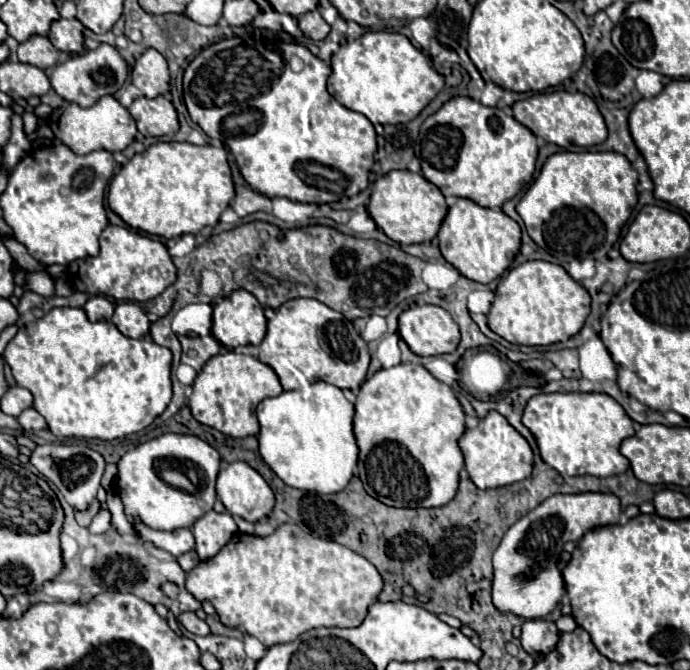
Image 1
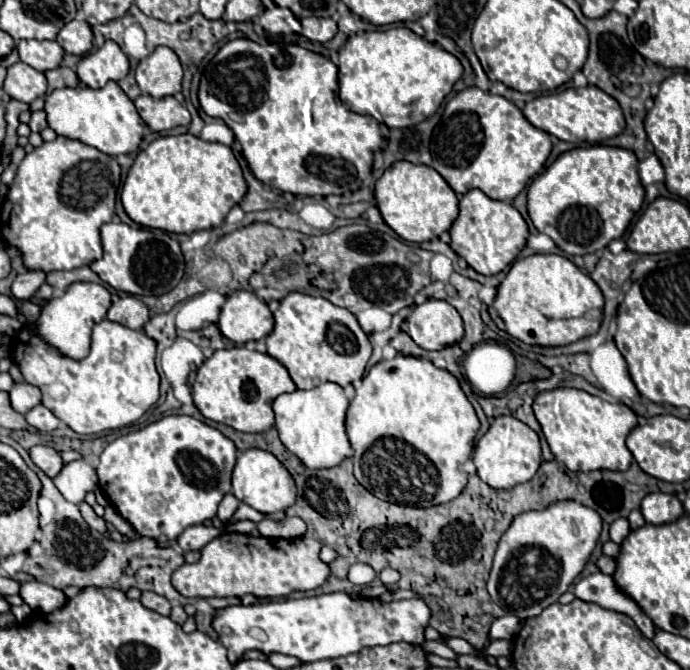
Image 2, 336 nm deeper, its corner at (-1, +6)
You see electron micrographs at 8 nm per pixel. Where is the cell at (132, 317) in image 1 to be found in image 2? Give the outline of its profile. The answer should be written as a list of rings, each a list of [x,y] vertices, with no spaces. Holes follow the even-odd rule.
[[[124,296],[116,304],[110,306],[108,320],[124,324],[134,330],[142,330],[144,324],[150,320],[150,314],[148,314],[148,308],[142,300],[134,298],[134,296]]]

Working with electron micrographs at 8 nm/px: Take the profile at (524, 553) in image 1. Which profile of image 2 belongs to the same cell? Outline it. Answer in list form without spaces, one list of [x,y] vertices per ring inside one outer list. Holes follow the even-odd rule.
[[[560,500],[542,510],[518,514],[502,534],[488,578],[488,594],[504,612],[522,620],[558,602],[582,572],[602,530],[600,514],[578,500]]]

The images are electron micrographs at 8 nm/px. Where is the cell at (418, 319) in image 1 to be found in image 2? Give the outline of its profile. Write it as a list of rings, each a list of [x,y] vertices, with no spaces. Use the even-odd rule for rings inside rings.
[[[426,300],[408,314],[408,334],[424,350],[442,350],[462,340],[464,326],[454,306],[444,300]]]

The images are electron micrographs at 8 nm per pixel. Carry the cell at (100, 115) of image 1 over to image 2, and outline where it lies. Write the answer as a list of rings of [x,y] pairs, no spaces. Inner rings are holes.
[[[108,82],[100,90],[92,90],[86,86],[54,90],[46,96],[44,110],[48,114],[48,126],[58,136],[80,140],[108,156],[136,152],[146,130],[146,124],[138,116],[132,100],[122,92],[122,88],[116,82]]]

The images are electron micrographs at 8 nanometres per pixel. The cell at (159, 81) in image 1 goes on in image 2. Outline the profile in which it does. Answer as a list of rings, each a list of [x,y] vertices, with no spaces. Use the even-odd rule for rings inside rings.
[[[158,46],[152,54],[140,60],[136,68],[136,82],[140,90],[152,98],[164,98],[180,92],[182,66],[178,56],[170,48]]]

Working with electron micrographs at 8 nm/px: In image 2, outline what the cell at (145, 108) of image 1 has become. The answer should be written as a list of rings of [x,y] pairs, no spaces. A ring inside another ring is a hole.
[[[142,94],[134,100],[134,104],[136,104],[140,118],[154,132],[168,130],[168,128],[182,126],[182,124],[190,122],[190,112],[174,96],[152,98],[148,94]]]

